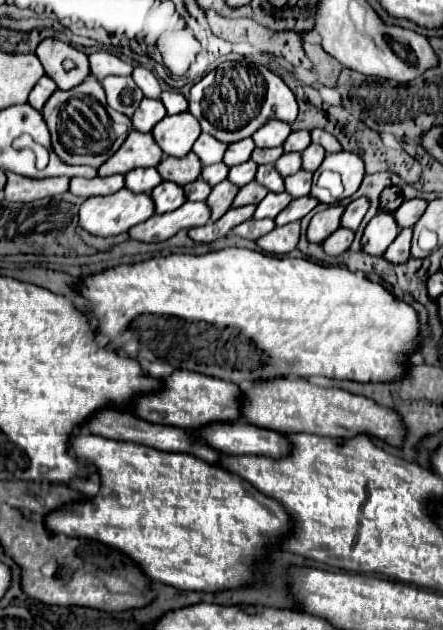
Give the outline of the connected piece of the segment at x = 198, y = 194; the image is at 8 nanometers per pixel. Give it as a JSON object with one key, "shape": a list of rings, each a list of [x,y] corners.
{"shape":[[[197,179],[197,181],[189,183],[189,185],[185,185],[185,187],[183,187],[183,191],[185,191],[187,201],[205,201],[205,199],[207,199],[207,195],[211,193],[211,187],[209,187],[205,181]]]}

